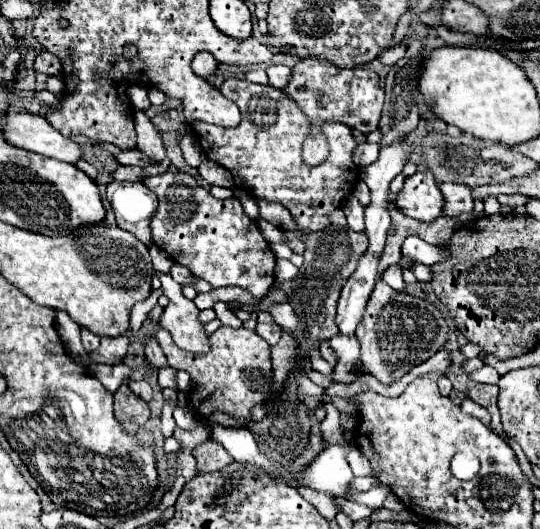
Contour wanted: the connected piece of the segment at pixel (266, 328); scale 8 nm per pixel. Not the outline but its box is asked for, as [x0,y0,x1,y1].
[256,323,280,345]

